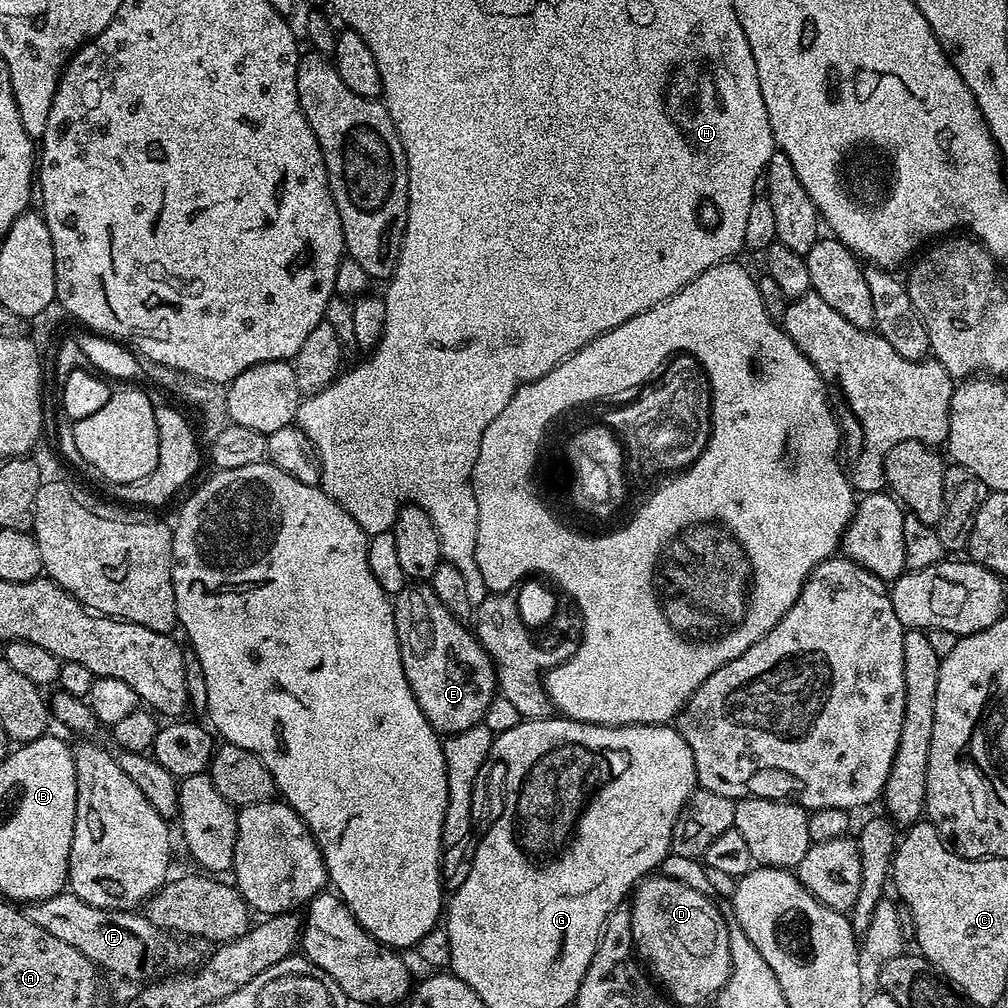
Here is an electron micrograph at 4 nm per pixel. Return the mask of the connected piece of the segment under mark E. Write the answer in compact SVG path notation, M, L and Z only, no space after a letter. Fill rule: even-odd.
M412 582L404 587L394 598L392 609L394 626L398 630L398 646L402 654L402 670L406 670L408 689L414 694L430 726L441 734L451 734L481 723L492 704L492 695L495 697L498 689L492 660L476 639L473 629L465 621L452 616L450 610L438 600L438 594L434 594L431 587L424 582Z

